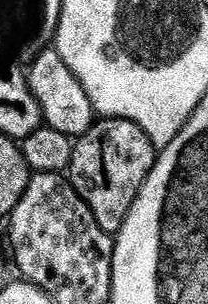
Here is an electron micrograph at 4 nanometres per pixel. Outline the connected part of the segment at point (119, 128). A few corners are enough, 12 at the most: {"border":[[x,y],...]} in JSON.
{"border":[[126,119],[76,140],[67,178],[121,230],[158,152]]}

